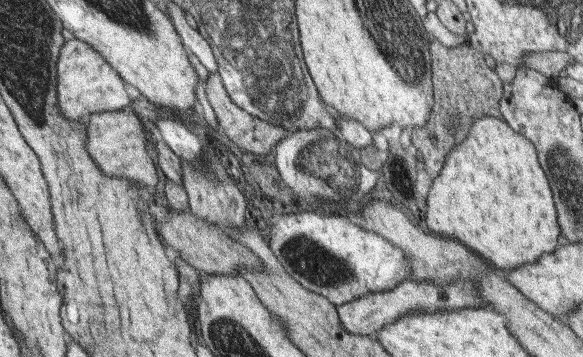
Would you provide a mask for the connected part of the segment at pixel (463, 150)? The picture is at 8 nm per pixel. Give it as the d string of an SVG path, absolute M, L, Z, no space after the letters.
M490 116L475 120L465 143L453 145L445 157L445 167L433 179L425 208L428 228L441 238L461 241L494 269L512 270L557 249L560 234L557 210L547 177L538 161L537 149L529 139L511 129L505 120Z

